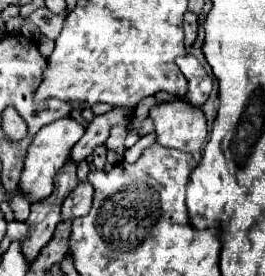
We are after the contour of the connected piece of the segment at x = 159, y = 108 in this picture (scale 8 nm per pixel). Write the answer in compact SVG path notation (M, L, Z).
M173 101L151 107L149 115L155 121L155 135L159 145L193 155L203 149L203 143L207 139L207 125L201 109Z

